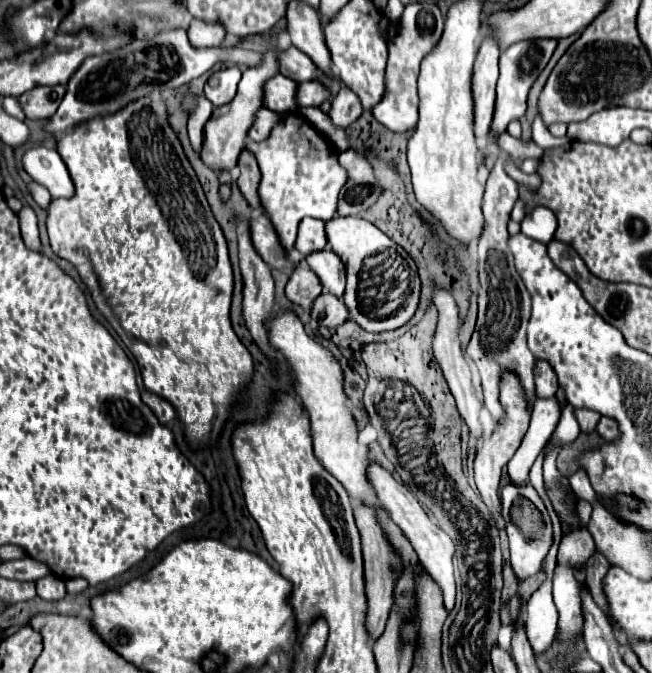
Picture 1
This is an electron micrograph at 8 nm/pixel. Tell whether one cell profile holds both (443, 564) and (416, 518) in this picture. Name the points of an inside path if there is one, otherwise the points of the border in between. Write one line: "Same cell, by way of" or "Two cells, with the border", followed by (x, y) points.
Same cell, by way of (433, 541)

